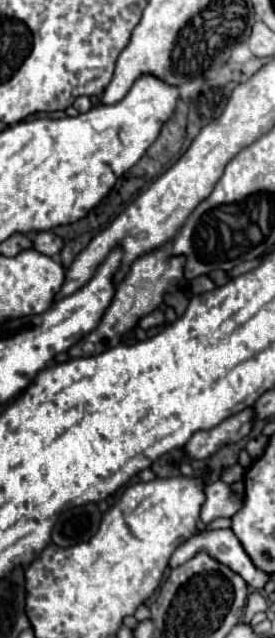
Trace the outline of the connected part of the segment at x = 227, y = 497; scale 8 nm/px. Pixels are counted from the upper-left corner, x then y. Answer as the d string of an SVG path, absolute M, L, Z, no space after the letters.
M218 480L206 486L206 502L200 512L200 520L204 524L216 518L232 518L244 506L244 494L232 490L230 484Z

